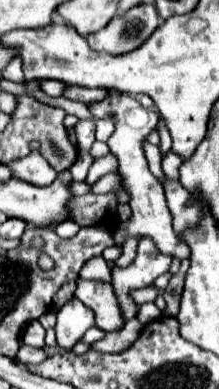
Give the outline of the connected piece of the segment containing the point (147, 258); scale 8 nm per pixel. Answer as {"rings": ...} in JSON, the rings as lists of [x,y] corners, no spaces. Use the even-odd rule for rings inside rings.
{"rings":[[[139,238],[137,256],[127,266],[127,320],[135,318],[139,310],[137,302],[131,298],[131,292],[137,288],[151,286],[157,276],[169,272],[171,260],[173,258],[169,258],[167,254],[161,254],[161,250],[157,250],[157,246],[149,242],[149,238]]]}

